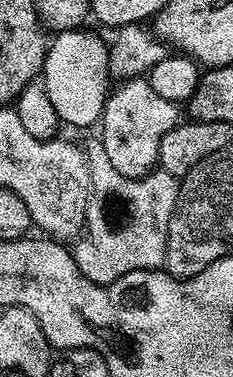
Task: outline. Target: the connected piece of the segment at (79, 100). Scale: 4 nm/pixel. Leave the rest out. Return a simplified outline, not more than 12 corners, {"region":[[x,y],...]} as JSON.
{"region":[[108,41],[48,43],[41,83],[64,125],[102,121],[113,88]]}

